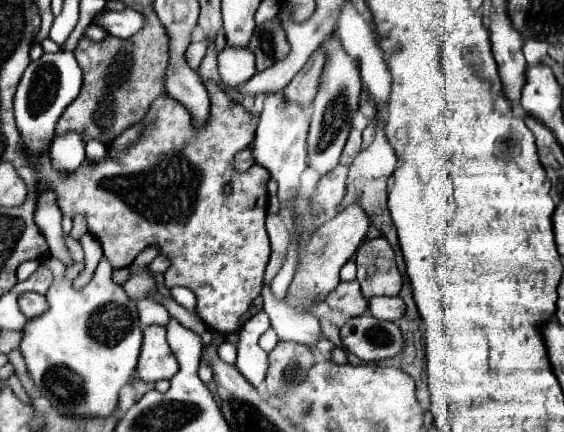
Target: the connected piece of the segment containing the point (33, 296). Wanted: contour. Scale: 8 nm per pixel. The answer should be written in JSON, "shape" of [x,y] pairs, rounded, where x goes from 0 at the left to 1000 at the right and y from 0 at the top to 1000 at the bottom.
{"shape":[[[64,676],[35,681],[32,708],[35,708],[35,722],[39,722],[46,736],[67,736],[71,727],[78,727],[78,718],[85,718],[82,685],[64,681]]]}

